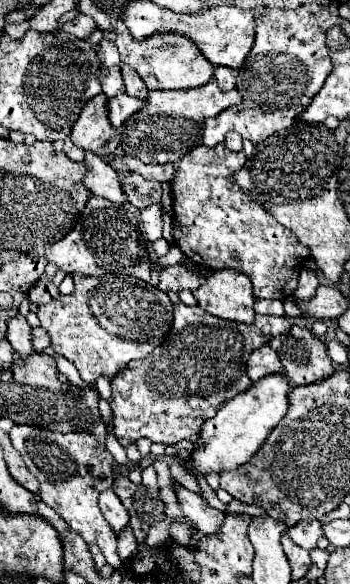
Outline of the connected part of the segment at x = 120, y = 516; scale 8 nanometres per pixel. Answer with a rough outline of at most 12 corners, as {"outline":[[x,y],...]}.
{"outline":[[112,490],[100,494],[100,510],[112,530],[128,528],[128,510]]}

